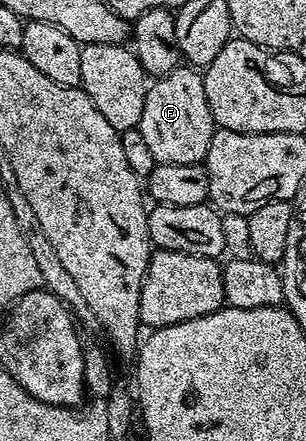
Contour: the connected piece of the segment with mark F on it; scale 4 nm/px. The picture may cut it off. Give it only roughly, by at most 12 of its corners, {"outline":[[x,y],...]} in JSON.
{"outline":[[202,74],[149,83],[136,128],[155,163],[201,163],[214,117]]}

